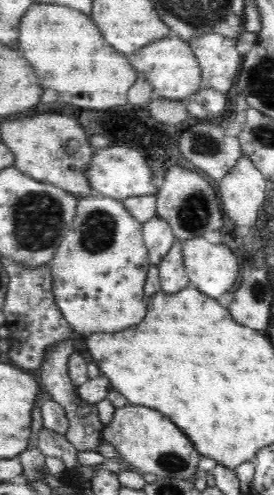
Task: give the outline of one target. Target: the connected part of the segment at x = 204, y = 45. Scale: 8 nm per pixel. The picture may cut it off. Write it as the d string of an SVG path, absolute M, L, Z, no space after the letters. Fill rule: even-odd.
M205 33L199 35L197 39L188 42L193 50L194 57L197 58L198 67L201 70L201 88L213 88L227 94L233 85L233 79L237 75L241 65L241 54L237 52L237 40L231 37L225 37L217 33Z

